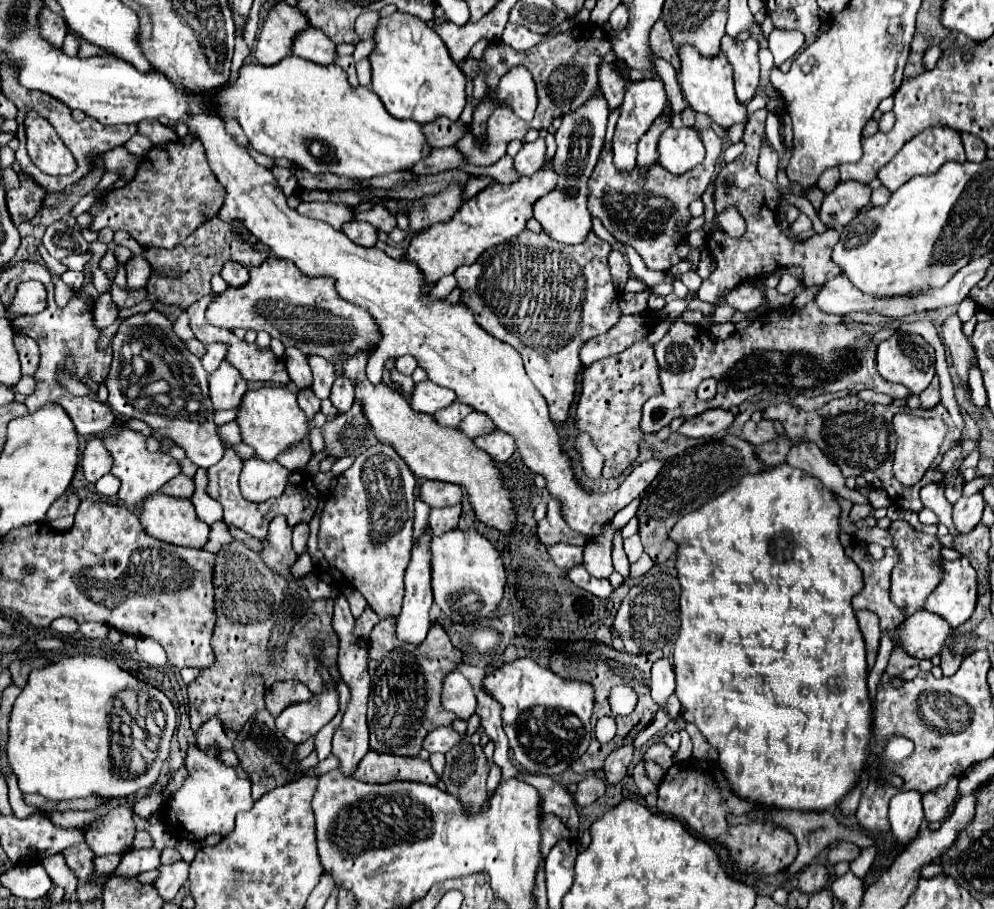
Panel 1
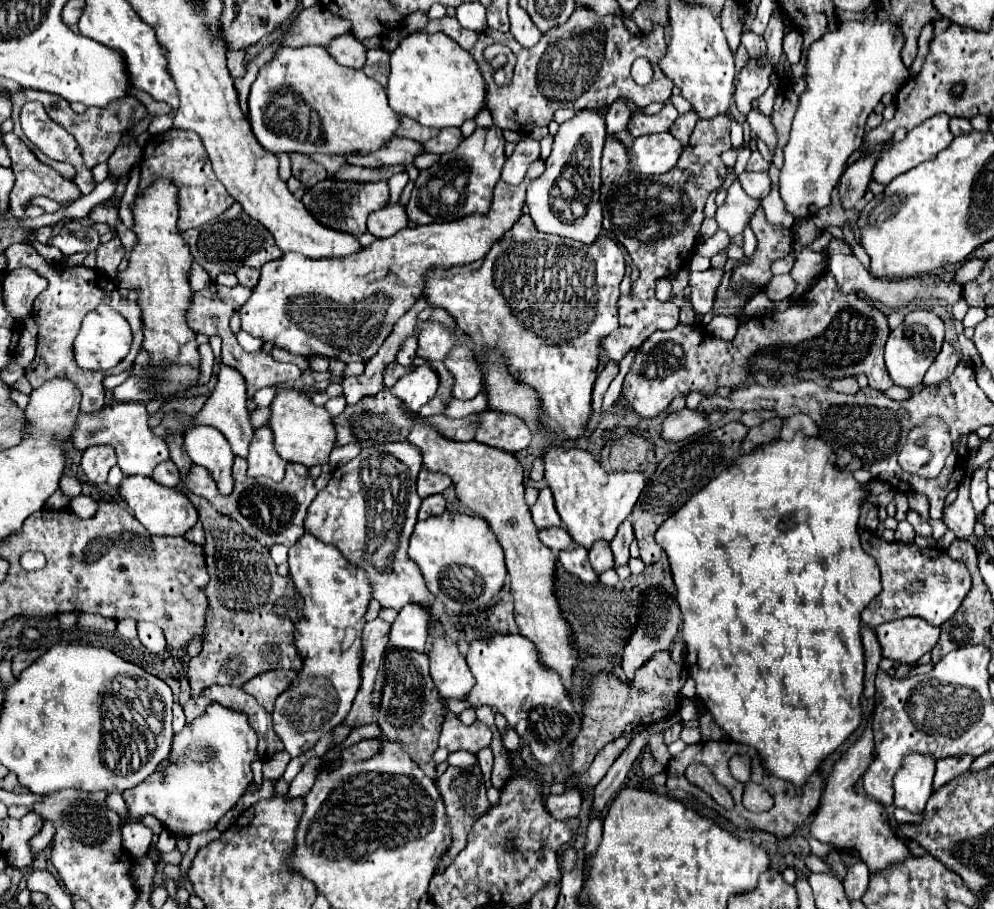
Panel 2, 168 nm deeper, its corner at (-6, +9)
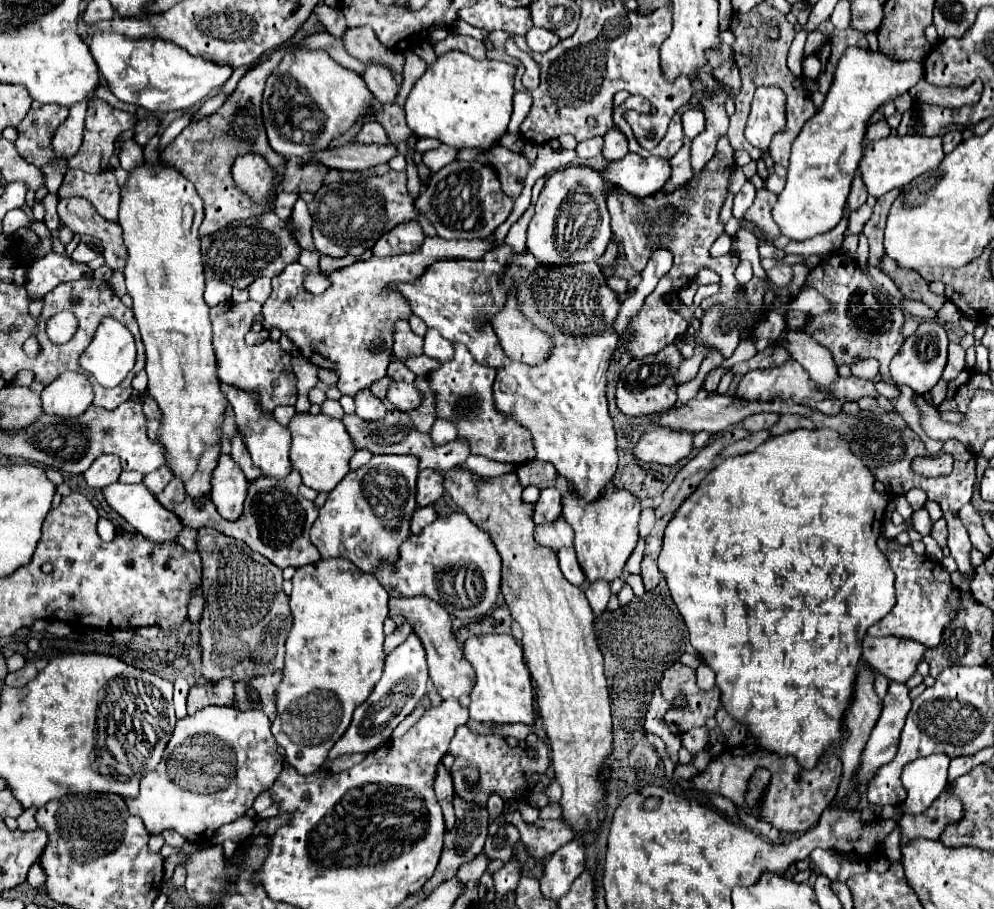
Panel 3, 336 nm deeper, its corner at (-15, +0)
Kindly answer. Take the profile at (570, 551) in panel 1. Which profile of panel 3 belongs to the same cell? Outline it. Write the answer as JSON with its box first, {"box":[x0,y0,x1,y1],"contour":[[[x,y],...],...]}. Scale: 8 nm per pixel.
{"box":[534,517,574,551],"contour":[[[560,517],[560,521],[554,521],[548,525],[538,525],[534,537],[540,545],[550,547],[554,551],[560,551],[562,547],[574,545],[574,531],[562,517]]]}

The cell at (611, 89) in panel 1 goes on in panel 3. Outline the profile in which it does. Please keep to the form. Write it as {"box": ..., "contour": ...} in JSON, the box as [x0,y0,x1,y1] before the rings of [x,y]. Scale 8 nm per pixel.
{"box":[602,127,628,161],"contour":[[[612,127],[606,135],[604,135],[604,149],[602,149],[602,155],[610,161],[618,161],[622,159],[624,155],[628,153],[628,139],[626,135],[618,129],[618,127]]]}

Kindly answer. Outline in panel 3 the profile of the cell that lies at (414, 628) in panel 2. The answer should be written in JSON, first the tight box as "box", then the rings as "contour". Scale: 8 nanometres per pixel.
{"box":[324,633,428,769],"contour":[[[410,633],[408,639],[398,645],[388,657],[384,665],[382,679],[374,687],[372,695],[354,711],[354,719],[346,733],[334,743],[330,749],[328,759],[324,761],[324,769],[330,761],[336,761],[336,757],[346,753],[370,753],[376,751],[380,745],[384,745],[390,739],[392,729],[414,711],[414,707],[424,699],[426,695],[426,683],[428,683],[428,665],[426,665],[426,651],[416,633]]]}

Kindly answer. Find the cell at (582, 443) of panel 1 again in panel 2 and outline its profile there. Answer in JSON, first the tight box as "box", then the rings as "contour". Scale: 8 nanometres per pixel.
{"box":[592,360,619,410],"contour":[[[610,360],[599,376],[596,378],[592,391],[592,409],[600,410],[603,404],[603,398],[608,390],[610,383],[619,373],[619,363]]]}

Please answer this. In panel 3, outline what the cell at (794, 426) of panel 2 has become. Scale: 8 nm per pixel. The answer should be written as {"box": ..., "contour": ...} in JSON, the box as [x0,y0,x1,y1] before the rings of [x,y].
{"box":[770,415,814,435],"contour":[[[782,415],[780,421],[770,429],[772,435],[784,435],[796,429],[814,429],[814,423],[802,415]]]}

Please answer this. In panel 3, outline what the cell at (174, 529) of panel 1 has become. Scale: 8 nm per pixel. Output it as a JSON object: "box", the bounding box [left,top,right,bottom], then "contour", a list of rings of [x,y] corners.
{"box":[104,483,184,543],"contour":[[[112,483],[112,485],[108,485],[104,489],[104,497],[106,497],[108,505],[118,515],[122,515],[138,533],[142,533],[144,537],[148,537],[148,539],[152,539],[156,543],[176,541],[176,537],[184,529],[184,523],[180,521],[180,517],[176,517],[176,513],[170,513],[168,509],[164,509],[164,505],[160,505],[160,501],[156,499],[156,495],[152,491],[148,491],[144,487],[144,483],[136,483],[136,485]]]}

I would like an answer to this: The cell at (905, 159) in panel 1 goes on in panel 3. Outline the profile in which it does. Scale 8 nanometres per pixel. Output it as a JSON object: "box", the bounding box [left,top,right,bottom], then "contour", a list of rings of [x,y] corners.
{"box":[860,135,944,197],"contour":[[[904,135],[904,137],[886,137],[880,141],[872,141],[866,147],[866,153],[860,161],[862,177],[866,189],[874,197],[882,197],[892,189],[900,189],[914,181],[918,175],[936,169],[944,159],[942,137],[924,137],[924,135]]]}

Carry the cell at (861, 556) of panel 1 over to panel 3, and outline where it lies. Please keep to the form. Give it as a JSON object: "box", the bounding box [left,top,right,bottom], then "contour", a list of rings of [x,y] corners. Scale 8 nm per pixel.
{"box":[868,539,960,647],"contour":[[[878,539],[878,549],[886,555],[890,561],[892,571],[896,573],[896,605],[892,611],[880,619],[876,625],[868,629],[868,635],[872,637],[910,637],[916,639],[928,647],[934,647],[940,643],[942,631],[954,621],[956,613],[960,611],[960,591],[952,585],[950,573],[938,563],[928,557],[918,557],[910,545],[900,545],[896,539]]]}

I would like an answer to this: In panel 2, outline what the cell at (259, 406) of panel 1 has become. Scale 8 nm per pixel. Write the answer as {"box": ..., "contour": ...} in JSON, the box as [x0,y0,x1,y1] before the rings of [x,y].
{"box":[269,390,335,468],"contour":[[[279,390],[271,402],[269,426],[275,436],[275,450],[287,462],[303,464],[305,468],[317,464],[329,464],[329,454],[335,446],[335,428],[329,412],[323,406],[315,406],[307,394],[295,390]]]}

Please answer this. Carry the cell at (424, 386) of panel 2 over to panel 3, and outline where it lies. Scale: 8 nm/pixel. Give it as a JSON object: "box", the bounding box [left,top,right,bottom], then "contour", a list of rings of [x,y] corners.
{"box":[388,381,422,411],"contour":[[[396,381],[388,389],[388,399],[400,411],[412,411],[412,409],[420,407],[420,403],[422,403],[422,395],[416,389],[416,385],[414,383],[406,383],[406,381]]]}

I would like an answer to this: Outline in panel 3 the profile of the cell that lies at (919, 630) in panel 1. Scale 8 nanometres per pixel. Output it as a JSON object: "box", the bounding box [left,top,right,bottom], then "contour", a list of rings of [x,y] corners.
{"box":[862,637,928,683],"contour":[[[870,637],[862,641],[862,663],[886,675],[890,681],[904,683],[916,673],[918,663],[928,651],[926,645],[902,637]]]}

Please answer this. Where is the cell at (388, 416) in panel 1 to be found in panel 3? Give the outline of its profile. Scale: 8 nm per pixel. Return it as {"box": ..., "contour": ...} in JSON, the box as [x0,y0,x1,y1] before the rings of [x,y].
{"box":[440,467,612,845],"contour":[[[464,467],[440,473],[444,491],[478,527],[488,529],[502,557],[502,595],[522,629],[526,665],[532,673],[540,719],[548,733],[556,779],[562,787],[562,817],[578,835],[584,833],[586,821],[592,821],[592,829],[584,837],[588,845],[594,841],[594,829],[604,819],[604,791],[598,773],[612,751],[610,699],[602,653],[592,629],[592,609],[584,591],[562,577],[556,553],[534,539],[534,507],[522,501],[524,487],[516,473],[480,477],[478,481]]]}

